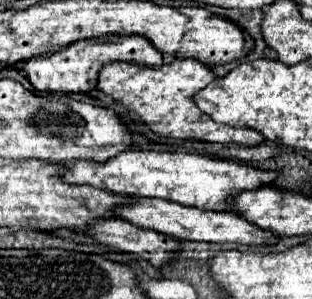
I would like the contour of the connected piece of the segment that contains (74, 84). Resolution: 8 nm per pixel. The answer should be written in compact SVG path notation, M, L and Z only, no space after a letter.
M104 36L104 38L92 38L92 40L78 40L58 50L52 56L40 56L40 58L28 60L24 62L24 70L26 70L30 84L38 92L62 92L62 94L84 92L88 94L90 90L96 88L98 72L102 70L102 66L108 62L116 62L116 60L136 62L142 66L160 66L162 54L144 36Z

